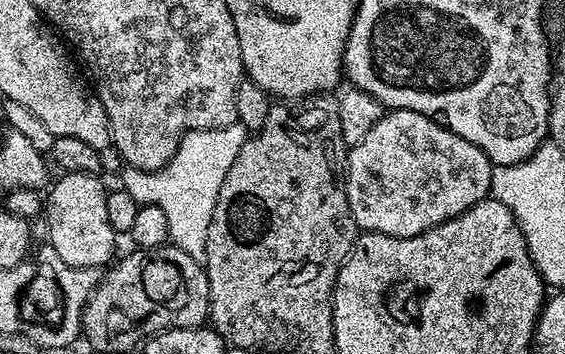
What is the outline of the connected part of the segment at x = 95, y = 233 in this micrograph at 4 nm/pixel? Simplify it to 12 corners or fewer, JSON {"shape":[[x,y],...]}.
{"shape":[[63,173],[44,202],[48,245],[69,266],[115,257],[107,187]]}

